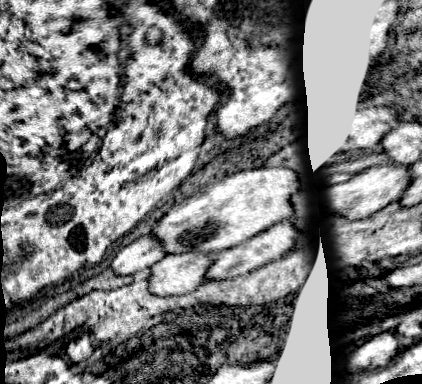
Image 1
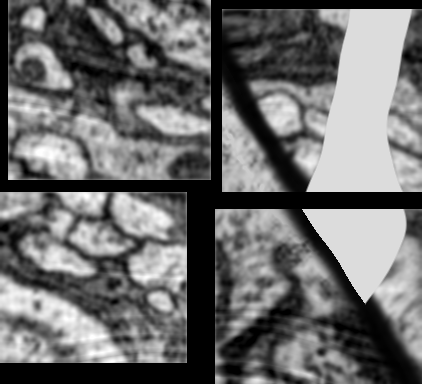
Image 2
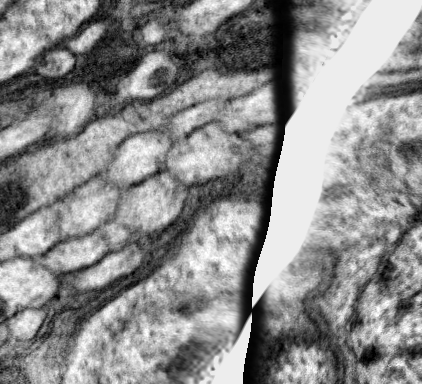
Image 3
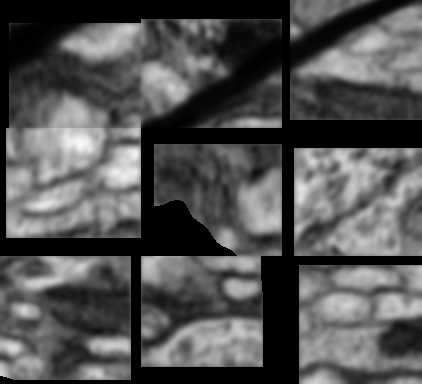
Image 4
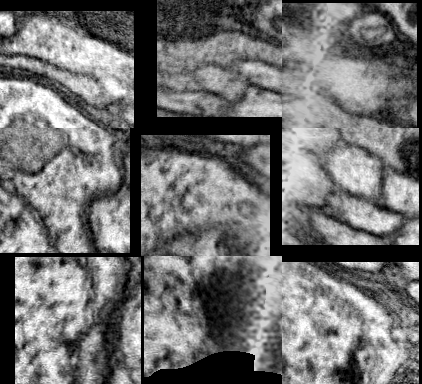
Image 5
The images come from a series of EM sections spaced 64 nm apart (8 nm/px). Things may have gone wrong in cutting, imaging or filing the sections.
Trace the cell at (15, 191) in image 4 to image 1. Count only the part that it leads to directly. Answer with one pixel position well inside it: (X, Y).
(173, 275)

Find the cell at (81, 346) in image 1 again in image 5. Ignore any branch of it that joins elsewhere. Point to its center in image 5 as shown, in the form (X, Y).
(2, 25)

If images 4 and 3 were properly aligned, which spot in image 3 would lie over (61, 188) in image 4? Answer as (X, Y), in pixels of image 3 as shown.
(179, 131)

